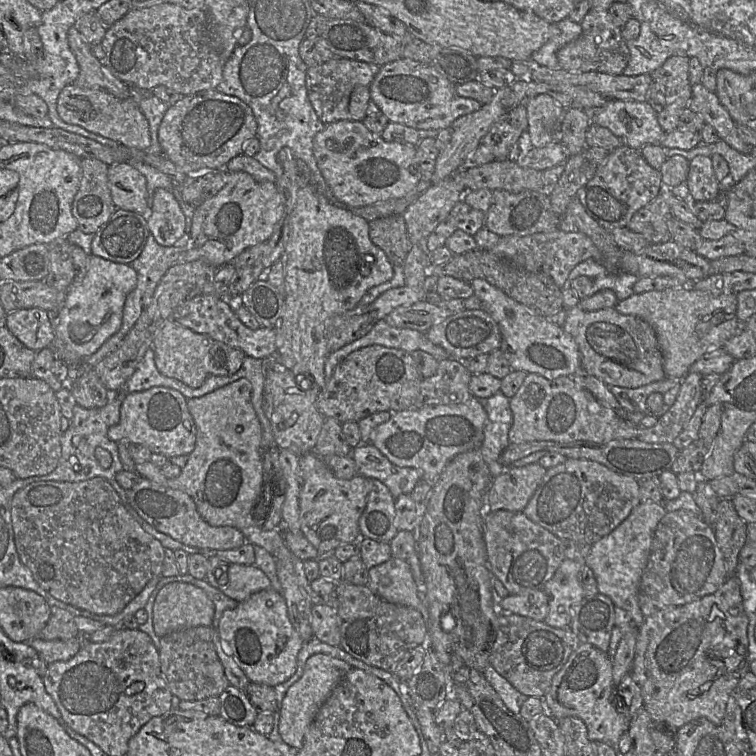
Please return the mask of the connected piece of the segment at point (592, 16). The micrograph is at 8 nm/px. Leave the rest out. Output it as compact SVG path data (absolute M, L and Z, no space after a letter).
M591 8L583 18L581 26L581 35L557 52L559 67L570 72L594 71L610 75L623 74L630 59L630 50L622 37L622 28L614 23L609 11Z

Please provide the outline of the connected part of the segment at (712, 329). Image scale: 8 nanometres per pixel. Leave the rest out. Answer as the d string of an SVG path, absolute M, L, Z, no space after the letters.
M691 286L670 288L662 291L648 291L632 294L618 301L614 307L619 313L636 316L646 321L654 330L662 353L663 370L668 378L682 378L690 366L711 349L723 347L740 329L737 318L737 294L714 296Z

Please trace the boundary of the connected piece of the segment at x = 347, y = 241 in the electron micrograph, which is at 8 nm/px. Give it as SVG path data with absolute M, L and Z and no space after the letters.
M299 158L296 162L297 200L289 217L289 238L285 246L286 295L284 311L275 327L276 358L281 368L294 374L309 375L320 390L326 387L325 364L328 349L329 329L333 319L354 309L365 293L374 286L389 281L393 275L393 264L369 237L369 222L343 208L334 205L320 194L310 183L310 169Z

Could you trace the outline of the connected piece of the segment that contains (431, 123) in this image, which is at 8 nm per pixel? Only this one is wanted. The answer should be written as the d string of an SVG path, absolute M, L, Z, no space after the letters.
M404 57L381 66L369 87L371 99L390 122L401 123L415 129L441 130L450 126L460 116L477 111L482 106L475 99L458 95L456 85L433 67Z

